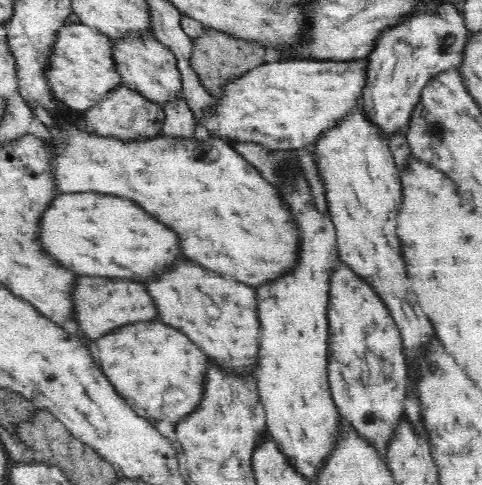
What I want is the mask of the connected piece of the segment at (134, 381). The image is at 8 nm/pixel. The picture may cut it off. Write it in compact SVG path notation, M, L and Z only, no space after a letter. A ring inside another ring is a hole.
M134 324L100 338L98 344L100 344L100 368L106 372L118 394L124 396L126 400L132 400L138 408L142 408L140 412L144 412L146 418L176 426L180 420L184 420L202 404L202 394L206 392L206 374L210 368L208 358L196 348L196 344L192 344L184 334L176 332L174 328L168 328L164 324ZM170 390L182 390L184 398L168 400L166 396L170 394Z

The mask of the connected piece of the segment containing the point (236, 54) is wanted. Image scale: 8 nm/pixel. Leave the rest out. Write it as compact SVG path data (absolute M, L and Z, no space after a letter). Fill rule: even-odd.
M208 29L204 37L194 40L191 63L196 73L198 73L205 89L215 99L220 101L226 96L228 84L236 82L236 80L242 78L246 72L250 72L250 70L266 64L271 59L271 52L264 47Z

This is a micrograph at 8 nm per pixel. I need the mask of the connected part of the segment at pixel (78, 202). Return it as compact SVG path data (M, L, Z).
M64 192L48 210L48 216L44 218L44 244L52 256L60 258L60 262L66 268L72 268L74 272L82 276L94 276L94 278L118 278L126 280L130 276L138 276L140 282L148 282L154 278L160 278L160 274L168 274L174 270L174 266L184 260L182 240L180 236L166 226L164 222L158 222L150 212L146 212L138 202L104 194L104 192Z

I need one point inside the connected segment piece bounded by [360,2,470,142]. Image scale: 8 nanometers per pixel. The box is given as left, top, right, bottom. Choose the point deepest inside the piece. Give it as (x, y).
(406, 59)

